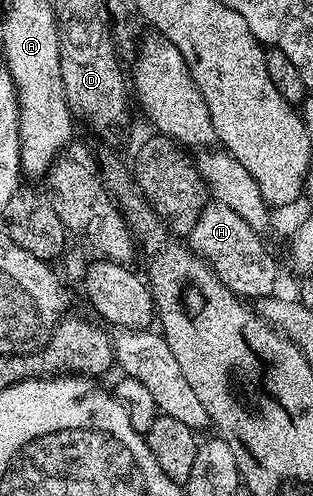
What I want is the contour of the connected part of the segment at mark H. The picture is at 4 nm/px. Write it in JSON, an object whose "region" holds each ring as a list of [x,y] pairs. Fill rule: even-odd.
{"region":[[[208,202],[201,218],[197,218],[197,226],[193,226],[189,246],[211,265],[230,292],[254,302],[262,296],[276,295],[278,288],[275,287],[279,284],[279,268],[270,250],[263,245],[263,239],[260,233],[251,229],[249,222],[245,222],[245,218],[241,218],[241,214],[237,214],[237,210],[229,210],[229,206],[218,202]]]}

